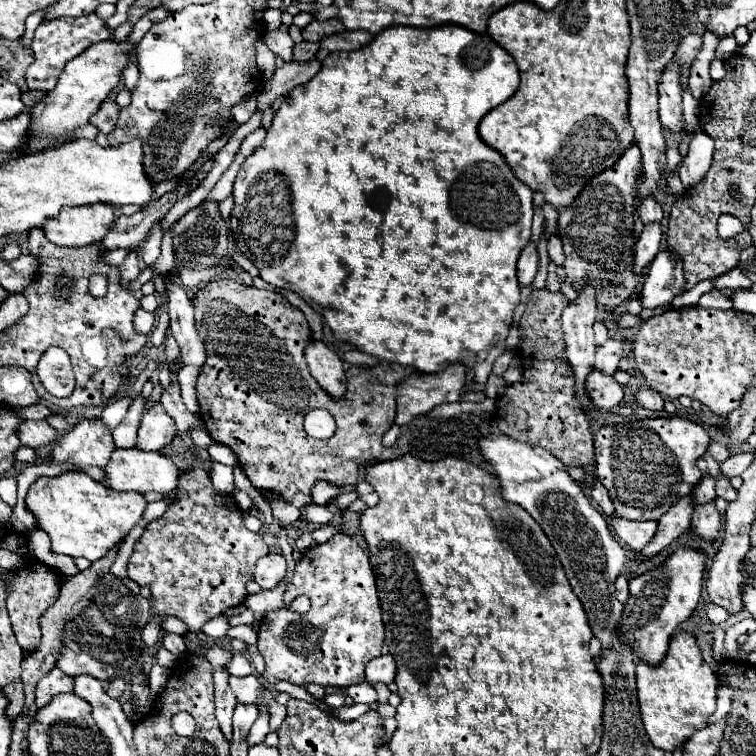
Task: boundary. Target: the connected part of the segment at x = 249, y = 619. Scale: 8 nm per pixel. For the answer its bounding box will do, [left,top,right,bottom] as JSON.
[228,609,255,627]

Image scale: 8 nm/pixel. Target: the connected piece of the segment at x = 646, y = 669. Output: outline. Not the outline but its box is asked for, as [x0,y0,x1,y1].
[637,631,717,751]

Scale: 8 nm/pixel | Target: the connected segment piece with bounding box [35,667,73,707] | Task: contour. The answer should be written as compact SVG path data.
M55 667L43 679L39 679L37 689L35 689L35 697L37 697L35 703L39 707L45 707L55 695L71 693L71 691L73 691L73 677L65 675L59 667Z

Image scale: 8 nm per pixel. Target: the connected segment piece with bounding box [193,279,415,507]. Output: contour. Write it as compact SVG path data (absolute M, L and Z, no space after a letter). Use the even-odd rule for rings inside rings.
M227 279L227 301L221 299L221 297L219 297L219 299L217 299L217 297L213 299L211 293L209 293L209 289L211 289L209 285L203 287L203 289L195 295L193 305L195 305L195 327L199 329L199 337L203 337L203 345L205 345L205 349L207 349L207 361L205 361L205 365L203 365L203 369L201 369L199 377L197 377L199 415L201 415L201 419L205 421L207 431L209 431L209 435L213 437L213 441L217 441L217 443L221 443L221 445L227 445L227 447L231 447L231 449L235 451L235 455L237 455L237 459L239 459L239 463L241 463L241 469L245 471L245 475L251 479L251 483L253 483L261 493L277 493L277 495L281 495L285 501L289 501L289 503L293 503L293 505L297 505L297 507L303 507L303 505L307 505L307 503L313 503L311 497L309 497L309 493L311 493L313 483L319 481L319 479L325 479L325 481L335 483L335 485L339 485L339 487L357 485L359 467L361 467L365 461L379 459L381 449L383 449L381 437L383 437L383 433L387 431L387 427L391 427L393 421L395 421L395 385L397 385L401 379L405 379L407 375L415 373L415 369L410 366L399 365L399 363L388 363L385 361L380 361L375 367L355 367L355 365L351 365L351 367L349 367L349 391L347 391L345 397L335 399L335 397L323 393L323 389L319 389L319 383L315 381L315 377L311 377L311 373L309 373L309 369L307 369L305 353L303 353L303 351L305 351L305 345L311 341L311 329L309 329L309 323L307 323L307 319L305 319L305 315L303 315L301 309L293 307L285 297L281 297L281 295L275 293L275 291L257 289L257 287L247 287L247 285L243 285L243 283L237 283L235 279ZM313 409L327 409L327 411L333 415L333 419L337 421L337 429L335 429L335 435L333 435L331 439L325 439L325 441L323 441L323 439L313 439L313 437L309 437L309 435L305 433L305 429L303 429L303 419L305 419L305 415L307 415L309 411L313 411Z

